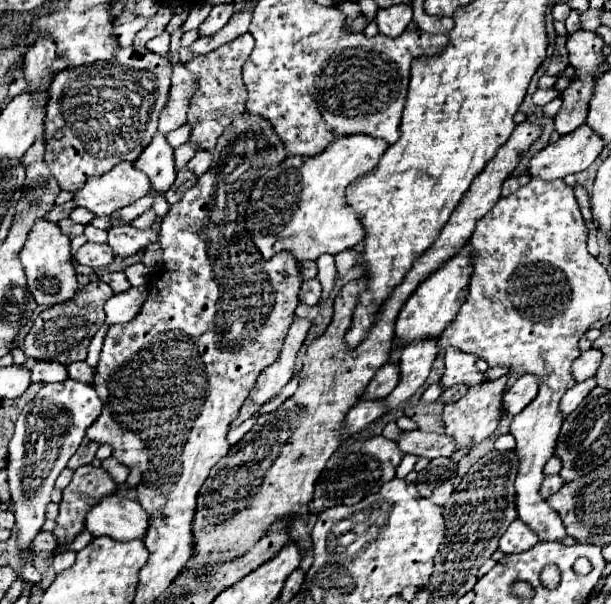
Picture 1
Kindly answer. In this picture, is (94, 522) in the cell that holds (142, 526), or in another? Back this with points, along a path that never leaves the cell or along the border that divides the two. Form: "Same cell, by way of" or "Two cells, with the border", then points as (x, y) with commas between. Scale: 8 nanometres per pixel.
Same cell, by way of (137, 527), (114, 519)

